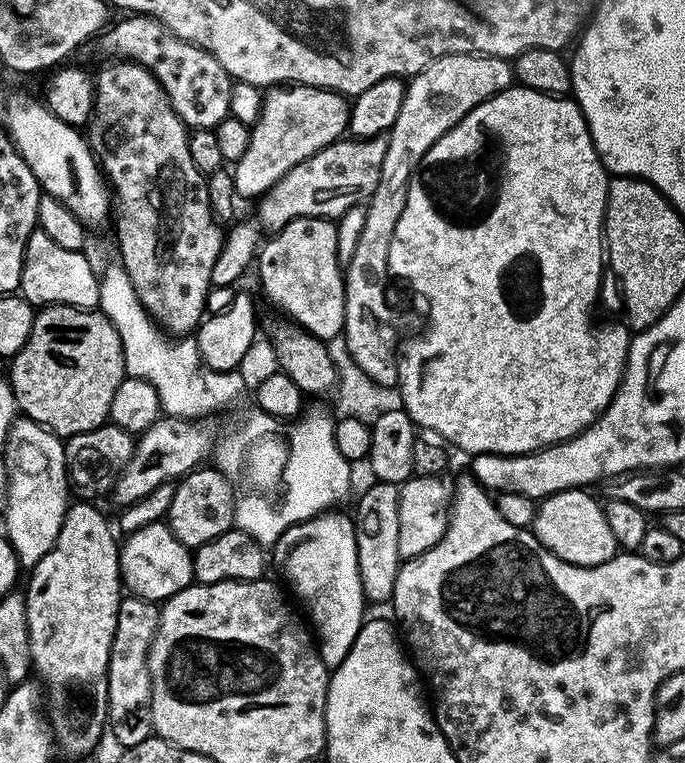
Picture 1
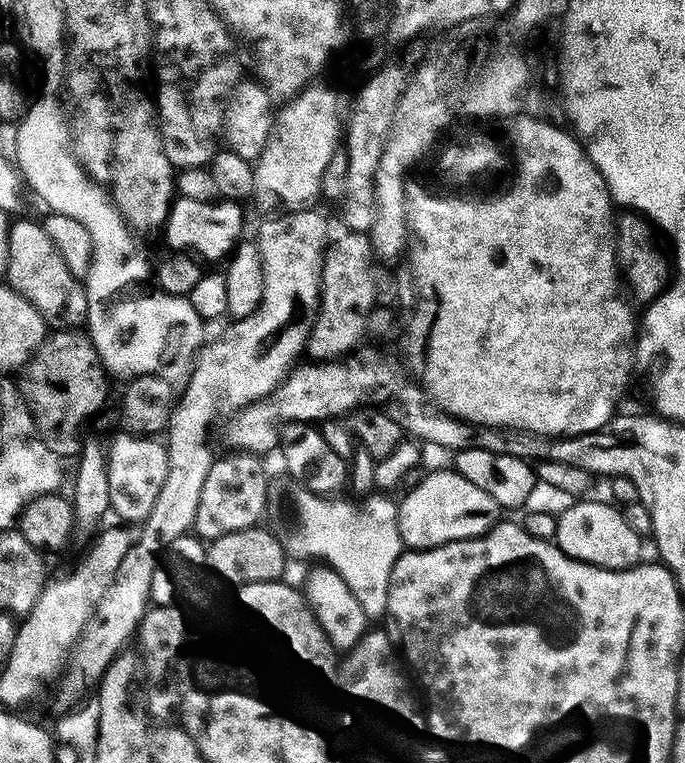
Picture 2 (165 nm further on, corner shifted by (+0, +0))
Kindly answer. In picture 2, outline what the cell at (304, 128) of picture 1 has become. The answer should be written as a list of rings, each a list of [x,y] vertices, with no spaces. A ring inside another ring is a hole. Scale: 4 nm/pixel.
[[[191,198],[177,199],[172,206],[172,211],[168,213],[168,223],[162,229],[162,236],[168,239],[168,244],[176,254],[195,254],[201,261],[221,260],[227,261],[232,253],[236,251],[238,245],[245,239],[244,236],[244,212],[235,204],[235,199],[229,198],[219,202],[209,202],[206,200],[194,200]]]

